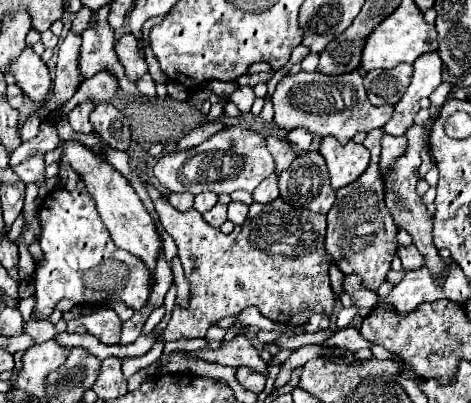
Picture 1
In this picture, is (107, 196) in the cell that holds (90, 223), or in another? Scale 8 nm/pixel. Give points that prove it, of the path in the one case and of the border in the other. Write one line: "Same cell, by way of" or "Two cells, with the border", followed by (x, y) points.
Two cells, with the border (84, 182), (87, 191), (92, 194), (93, 199), (96, 201), (96, 208), (100, 218), (104, 221), (105, 227), (110, 232), (113, 240)

